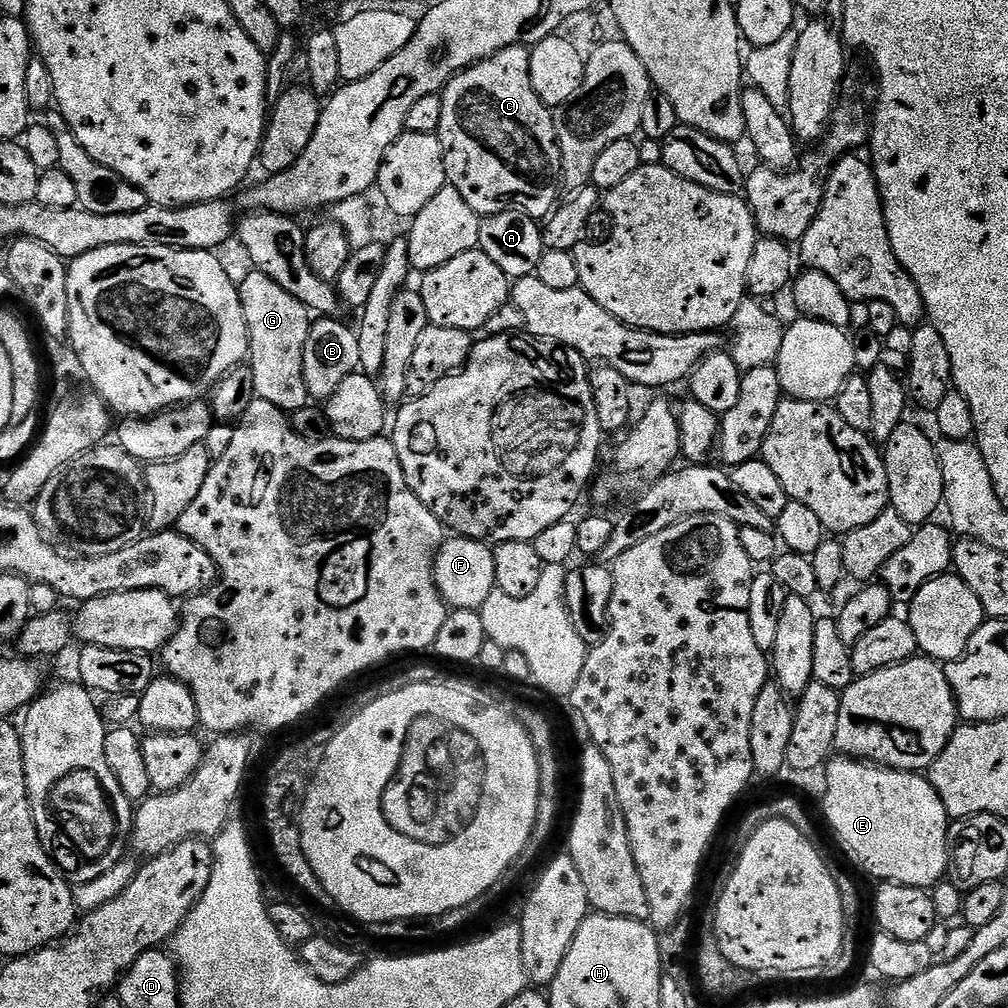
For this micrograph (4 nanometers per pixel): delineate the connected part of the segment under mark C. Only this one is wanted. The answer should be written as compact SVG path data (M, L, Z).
M523 44L504 48L453 76L439 93L442 122L438 135L448 184L456 188L458 194L466 198L470 210L482 218L513 211L525 212L540 222L552 215L561 199L561 185L552 184L552 179L560 176L560 147L554 130L554 112L542 102L542 98L538 98L530 82L531 57L531 51Z

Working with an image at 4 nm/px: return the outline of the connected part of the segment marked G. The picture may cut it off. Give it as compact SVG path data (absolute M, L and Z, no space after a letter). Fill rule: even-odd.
M255 270L239 281L240 301L248 327L248 354L259 399L278 406L286 414L302 410L310 403L302 374L306 338L312 329L313 317L308 307L294 294L282 290L274 278Z

